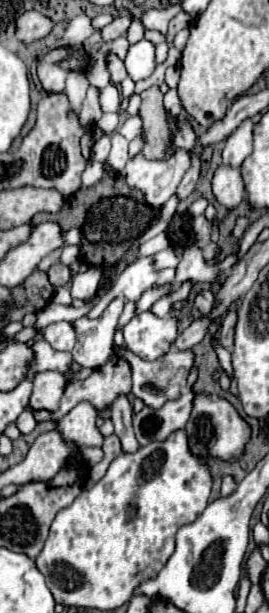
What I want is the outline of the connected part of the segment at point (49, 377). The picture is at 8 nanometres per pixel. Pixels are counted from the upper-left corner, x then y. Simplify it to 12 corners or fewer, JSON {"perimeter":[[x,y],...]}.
{"perimeter":[[57,371],[37,373],[31,409],[55,411],[67,381]]}

